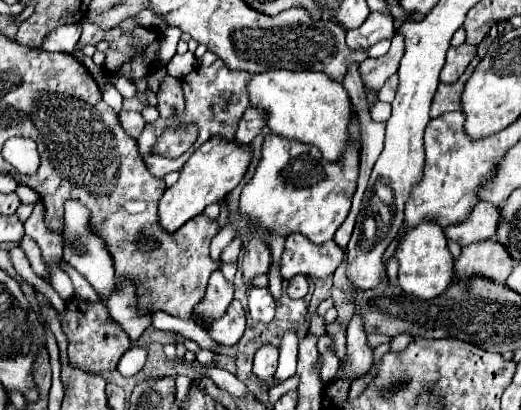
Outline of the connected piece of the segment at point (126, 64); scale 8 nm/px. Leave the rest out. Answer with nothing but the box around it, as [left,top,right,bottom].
[74,16,160,80]

